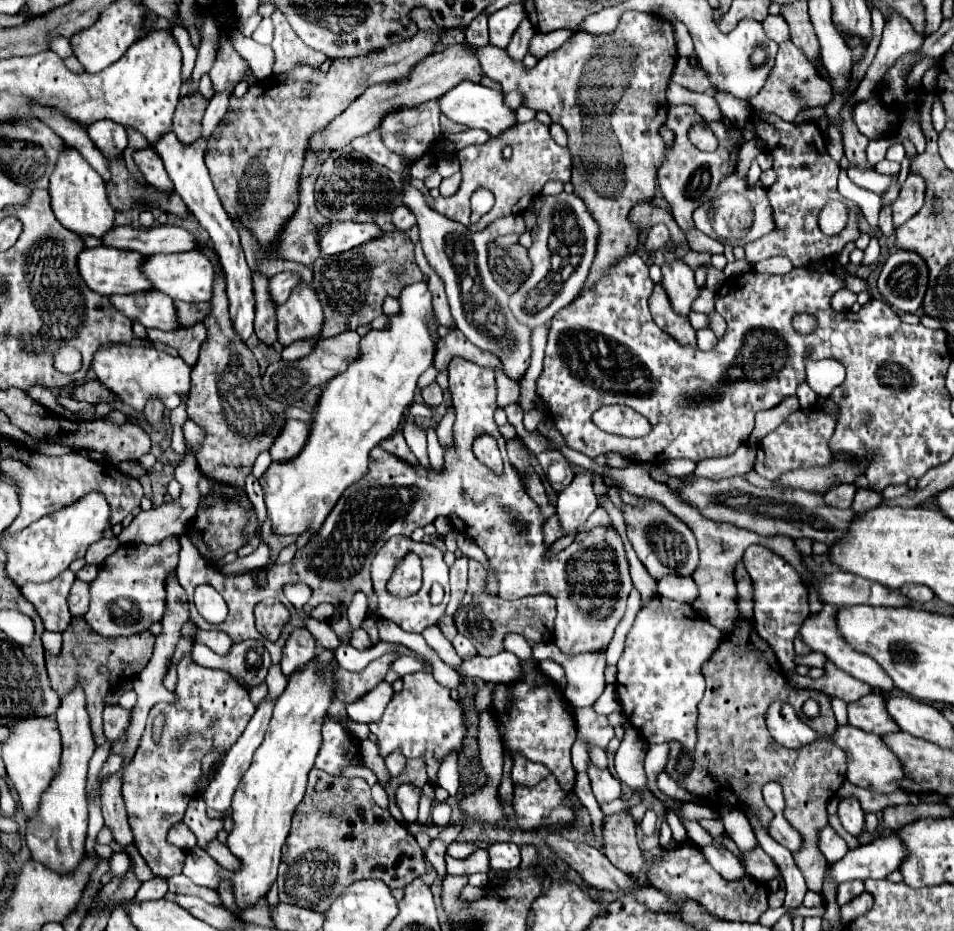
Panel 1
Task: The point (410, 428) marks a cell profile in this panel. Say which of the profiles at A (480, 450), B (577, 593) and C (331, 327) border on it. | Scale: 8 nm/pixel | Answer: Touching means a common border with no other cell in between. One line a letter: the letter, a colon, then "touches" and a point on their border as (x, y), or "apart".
A: apart
B: touches (423, 466)
C: apart

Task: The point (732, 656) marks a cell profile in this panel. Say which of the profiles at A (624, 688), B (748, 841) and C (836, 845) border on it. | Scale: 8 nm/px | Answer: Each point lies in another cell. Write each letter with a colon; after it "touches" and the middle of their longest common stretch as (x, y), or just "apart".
A: touches (695, 729)
B: touches (732, 806)
C: touches (818, 845)

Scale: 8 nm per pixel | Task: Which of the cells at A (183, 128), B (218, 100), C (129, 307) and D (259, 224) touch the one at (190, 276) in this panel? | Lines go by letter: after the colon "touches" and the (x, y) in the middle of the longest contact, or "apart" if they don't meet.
A: apart
B: apart
C: touches (165, 294)
D: apart

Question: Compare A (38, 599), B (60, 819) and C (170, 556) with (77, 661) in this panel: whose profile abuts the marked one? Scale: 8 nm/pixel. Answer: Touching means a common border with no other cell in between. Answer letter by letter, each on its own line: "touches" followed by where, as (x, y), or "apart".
A: touches (68, 624)
B: touches (86, 709)
C: touches (112, 636)

